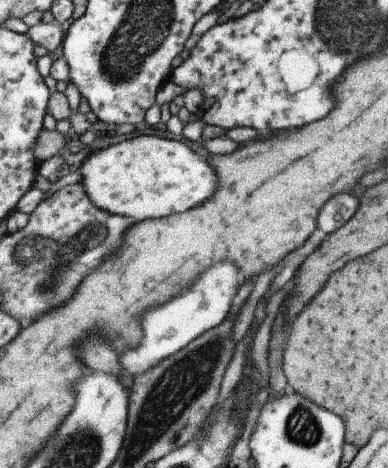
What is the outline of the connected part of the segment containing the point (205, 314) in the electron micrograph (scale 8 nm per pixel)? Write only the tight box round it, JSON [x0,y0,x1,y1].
[121,262,241,376]

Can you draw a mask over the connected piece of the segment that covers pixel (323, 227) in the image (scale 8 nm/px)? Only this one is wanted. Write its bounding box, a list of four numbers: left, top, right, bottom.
[317,194,357,232]

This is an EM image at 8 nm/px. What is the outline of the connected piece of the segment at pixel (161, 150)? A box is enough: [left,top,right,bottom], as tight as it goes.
[78,135,217,222]

